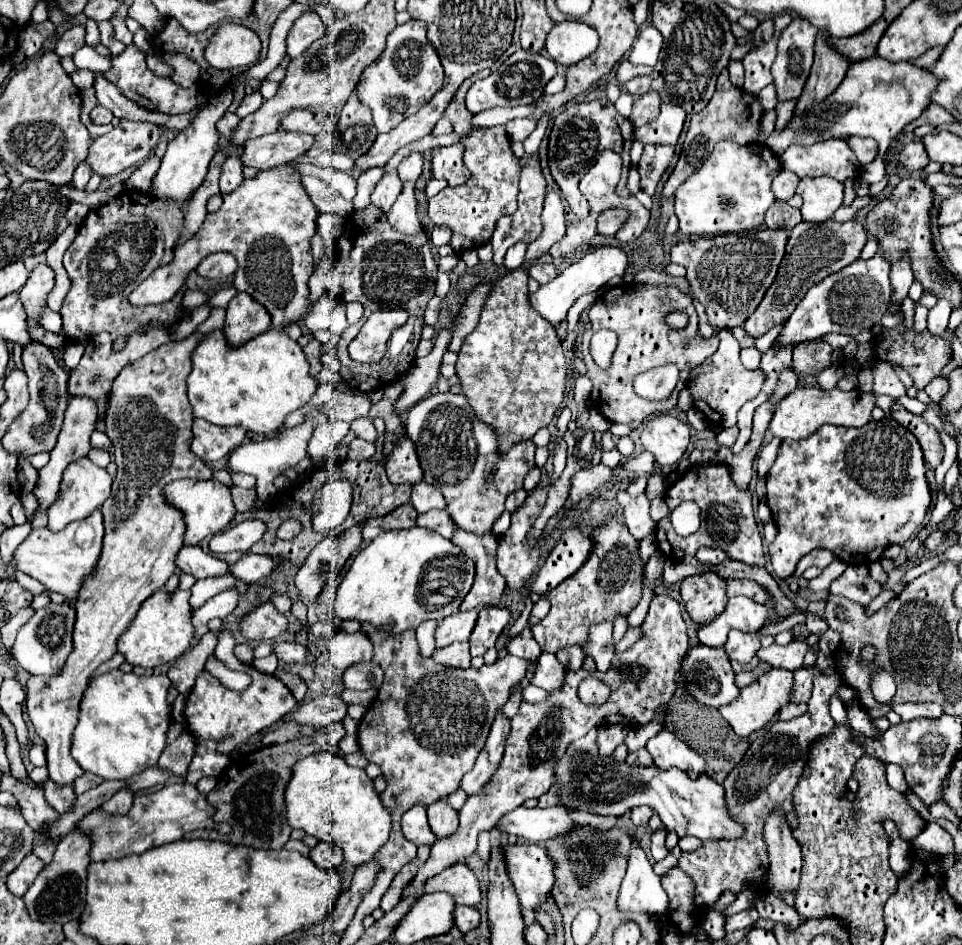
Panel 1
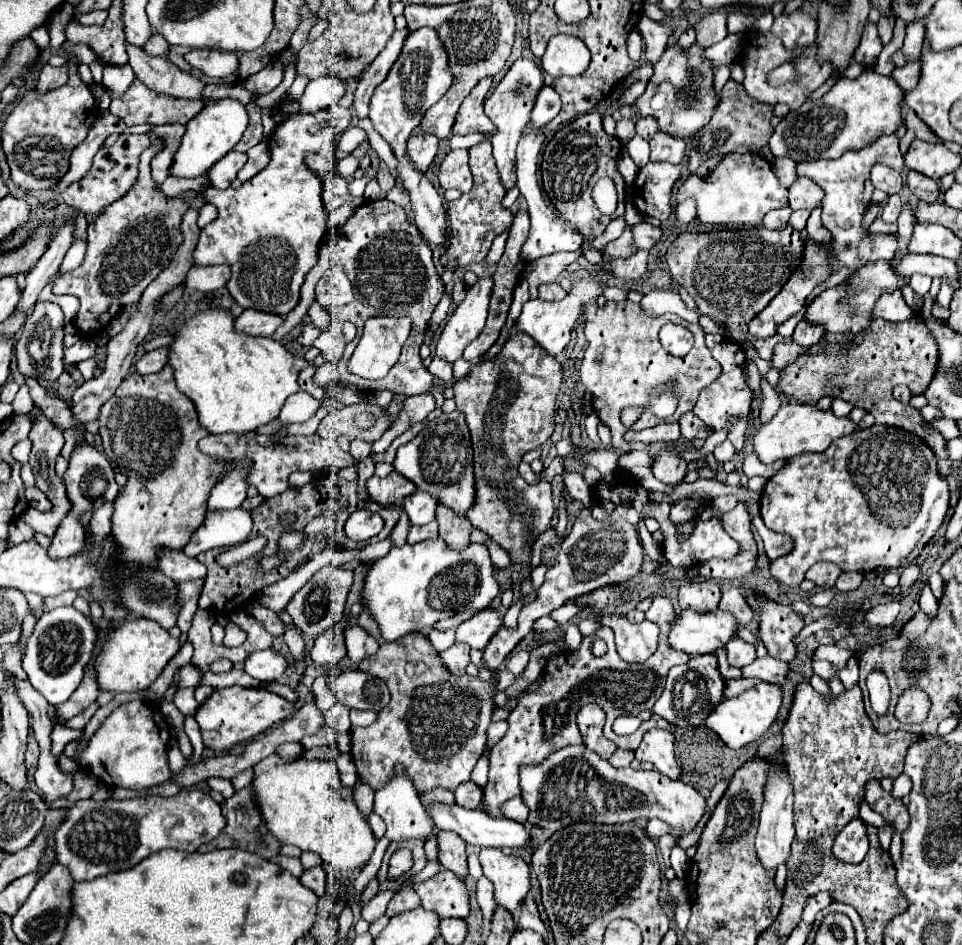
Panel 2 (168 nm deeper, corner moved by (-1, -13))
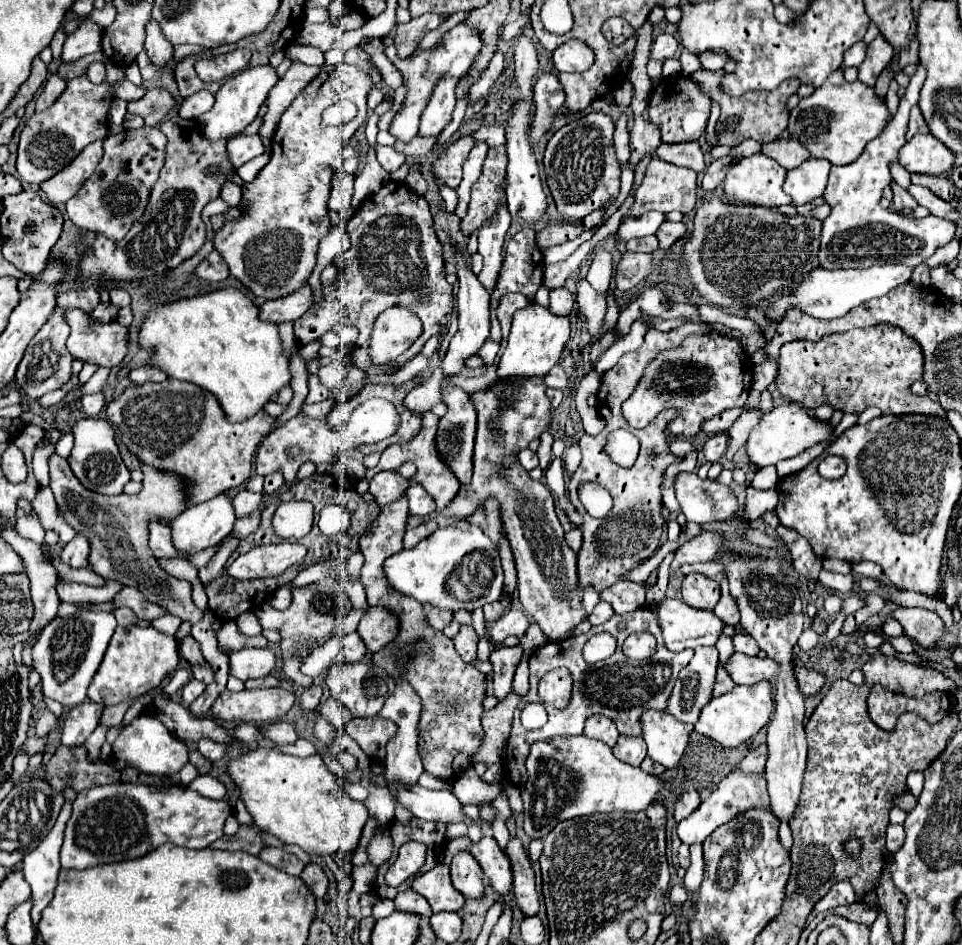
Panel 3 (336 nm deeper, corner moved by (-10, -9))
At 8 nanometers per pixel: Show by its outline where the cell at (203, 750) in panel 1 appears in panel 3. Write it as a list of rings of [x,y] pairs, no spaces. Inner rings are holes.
[[[191,677],[189,679],[189,683],[181,689],[181,693],[183,693],[183,699],[197,699],[201,693],[205,691],[205,683],[201,683],[201,681],[197,681],[195,677]]]

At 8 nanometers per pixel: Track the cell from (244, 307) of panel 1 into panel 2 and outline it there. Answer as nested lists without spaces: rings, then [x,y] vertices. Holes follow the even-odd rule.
[[[244,309],[240,317],[236,317],[234,327],[238,327],[246,335],[256,335],[256,337],[272,337],[272,333],[282,325],[282,317],[262,313],[256,309]]]

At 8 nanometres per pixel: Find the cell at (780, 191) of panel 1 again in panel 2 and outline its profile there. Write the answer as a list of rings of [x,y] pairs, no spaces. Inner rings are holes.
[[[774,159],[772,169],[784,187],[790,187],[798,177],[796,175],[796,163],[792,159]]]

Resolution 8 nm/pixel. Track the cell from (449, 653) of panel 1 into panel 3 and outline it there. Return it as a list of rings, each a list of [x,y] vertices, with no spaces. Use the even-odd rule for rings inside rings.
[[[461,625],[459,633],[453,637],[453,645],[455,645],[457,653],[467,663],[471,663],[477,657],[477,643],[479,643],[479,635],[469,625]]]

